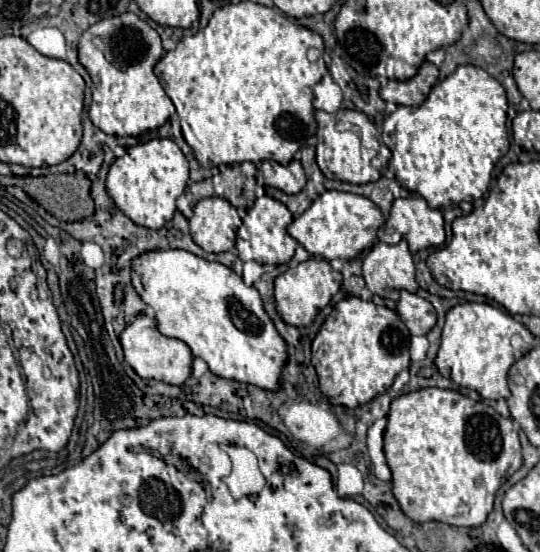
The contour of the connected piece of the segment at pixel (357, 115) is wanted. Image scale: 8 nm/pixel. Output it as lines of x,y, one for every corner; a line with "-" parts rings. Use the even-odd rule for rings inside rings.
341,109
336,113
316,112
318,146
316,162
326,178
350,184
366,184
382,177
382,170
392,157
381,141
381,132
374,122
357,109

